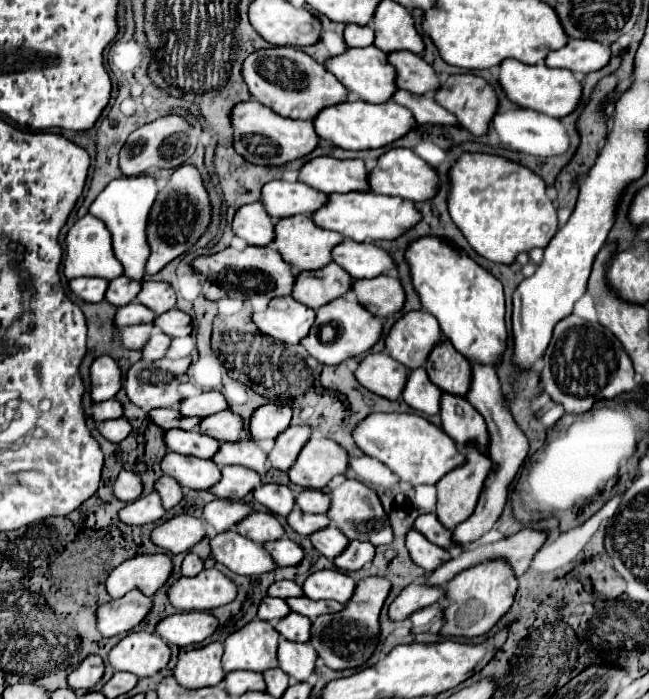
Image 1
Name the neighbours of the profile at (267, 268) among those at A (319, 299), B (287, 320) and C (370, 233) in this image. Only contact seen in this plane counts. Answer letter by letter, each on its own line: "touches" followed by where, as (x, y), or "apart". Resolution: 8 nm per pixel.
A: touches (294, 283)
B: touches (280, 296)
C: apart

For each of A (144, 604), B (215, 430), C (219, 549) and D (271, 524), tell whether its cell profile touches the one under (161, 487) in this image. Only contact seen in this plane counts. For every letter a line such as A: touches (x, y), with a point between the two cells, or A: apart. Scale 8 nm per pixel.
A: apart
B: apart
C: apart
D: apart

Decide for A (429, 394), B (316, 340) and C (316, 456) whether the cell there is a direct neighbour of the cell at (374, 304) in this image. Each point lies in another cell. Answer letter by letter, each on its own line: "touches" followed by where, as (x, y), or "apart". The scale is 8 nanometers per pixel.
A: apart
B: touches (365, 308)
C: apart

